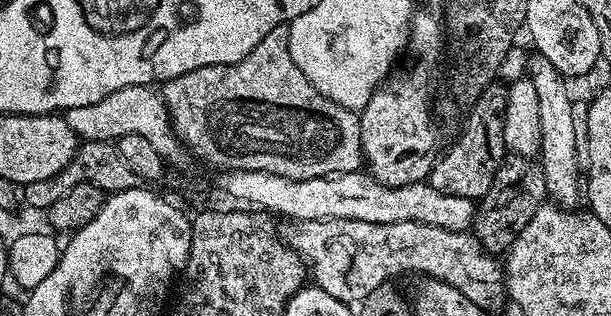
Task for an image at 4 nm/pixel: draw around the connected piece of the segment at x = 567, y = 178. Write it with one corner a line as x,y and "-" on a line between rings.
531,55
528,78
536,88
536,98
540,101
540,163
544,170
546,195
553,203
563,207
573,207
580,200
584,180
578,177
580,164
580,128
574,125
574,108
570,105
570,96
566,93
567,81
561,72
548,62
548,58

